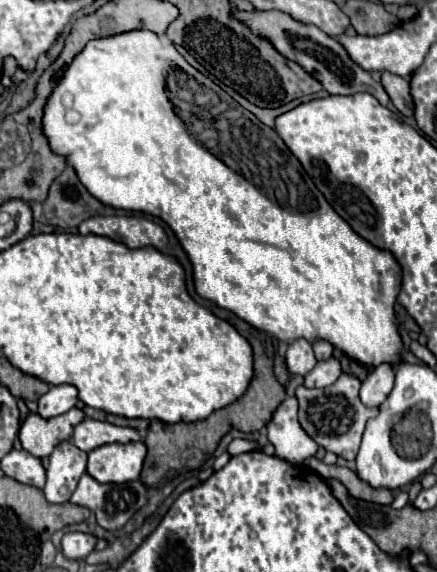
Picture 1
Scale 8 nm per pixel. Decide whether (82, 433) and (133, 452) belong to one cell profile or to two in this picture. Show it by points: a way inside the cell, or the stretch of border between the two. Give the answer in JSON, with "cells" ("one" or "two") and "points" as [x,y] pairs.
{"cells":"two","points":[[87,452],[92,451],[92,449],[96,449],[96,447],[101,447],[102,445],[107,445],[115,442],[126,444],[143,441]]}

